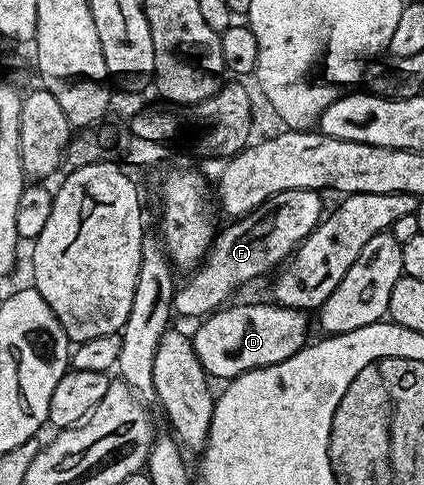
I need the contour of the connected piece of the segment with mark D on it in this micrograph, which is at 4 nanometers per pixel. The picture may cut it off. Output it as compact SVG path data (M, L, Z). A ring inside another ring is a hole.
M239 303L236 307L224 305L218 311L211 312L198 324L191 335L191 344L212 380L230 381L238 375L249 373L269 365L277 365L293 353L307 346L313 323L308 312L292 307L283 307L280 303Z

